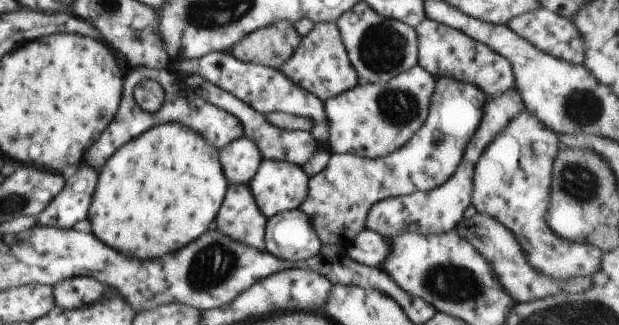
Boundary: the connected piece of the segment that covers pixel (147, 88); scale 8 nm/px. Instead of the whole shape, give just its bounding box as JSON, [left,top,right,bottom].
[76,67,244,170]

